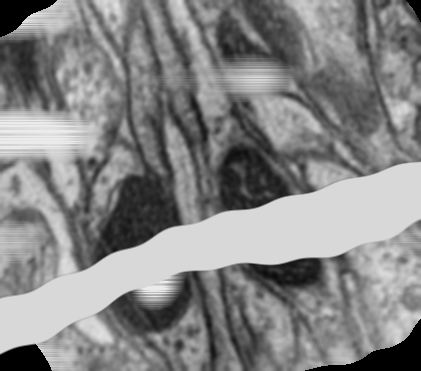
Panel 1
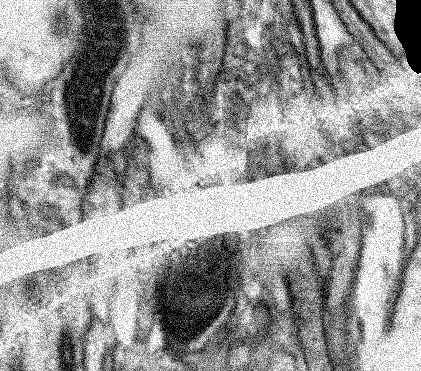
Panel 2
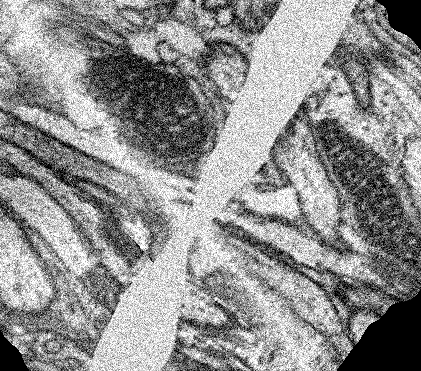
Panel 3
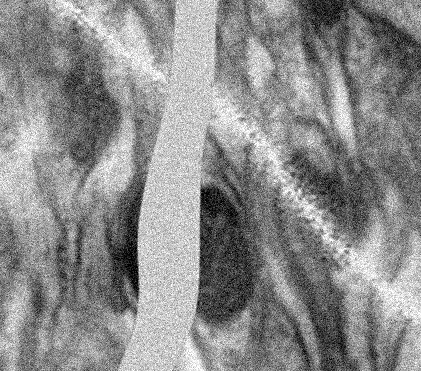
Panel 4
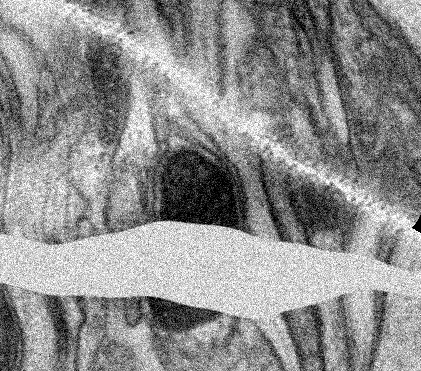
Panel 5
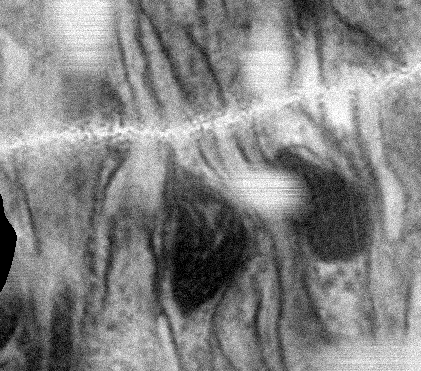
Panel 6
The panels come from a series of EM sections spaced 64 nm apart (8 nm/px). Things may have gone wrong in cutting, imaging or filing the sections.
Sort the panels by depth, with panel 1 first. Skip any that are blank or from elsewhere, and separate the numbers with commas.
1, 6, 4, 5, 3, 2

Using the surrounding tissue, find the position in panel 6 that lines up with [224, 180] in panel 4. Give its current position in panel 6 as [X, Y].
[203, 160]

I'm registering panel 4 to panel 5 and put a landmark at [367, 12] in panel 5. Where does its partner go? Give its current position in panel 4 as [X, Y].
[384, 31]

